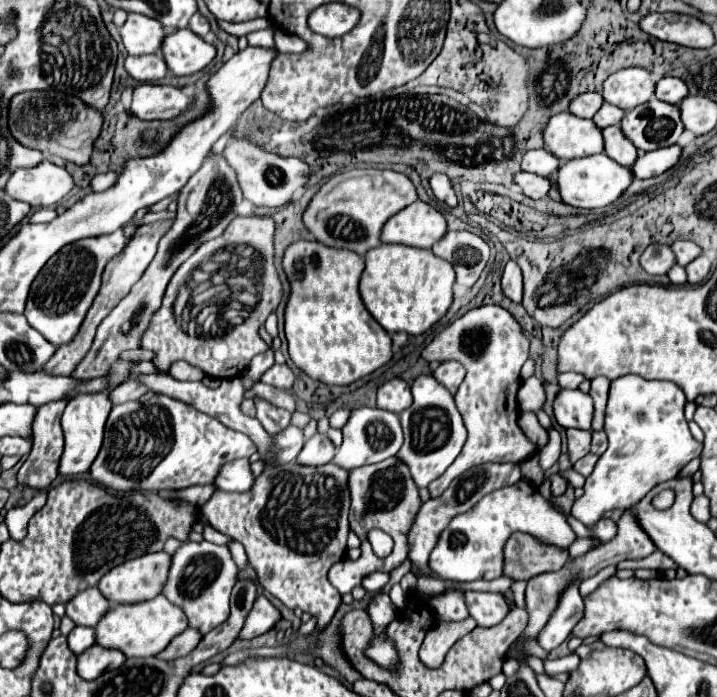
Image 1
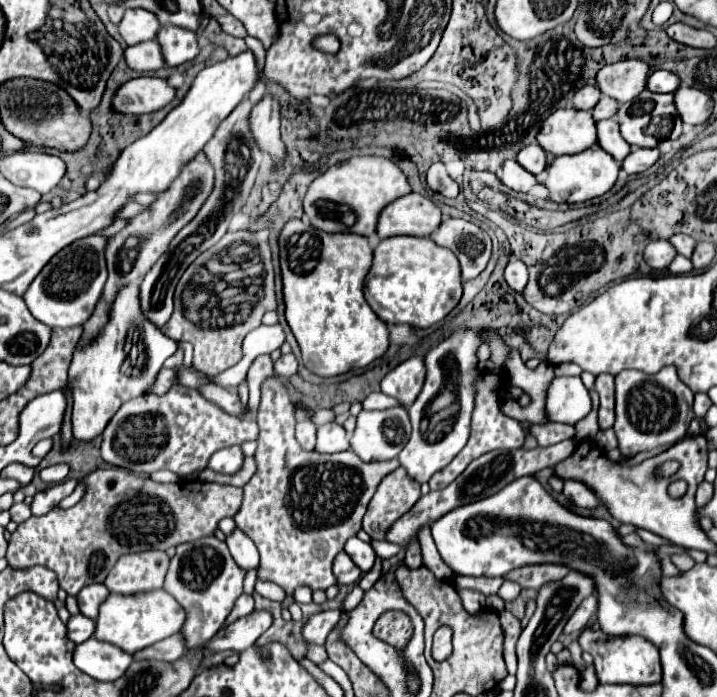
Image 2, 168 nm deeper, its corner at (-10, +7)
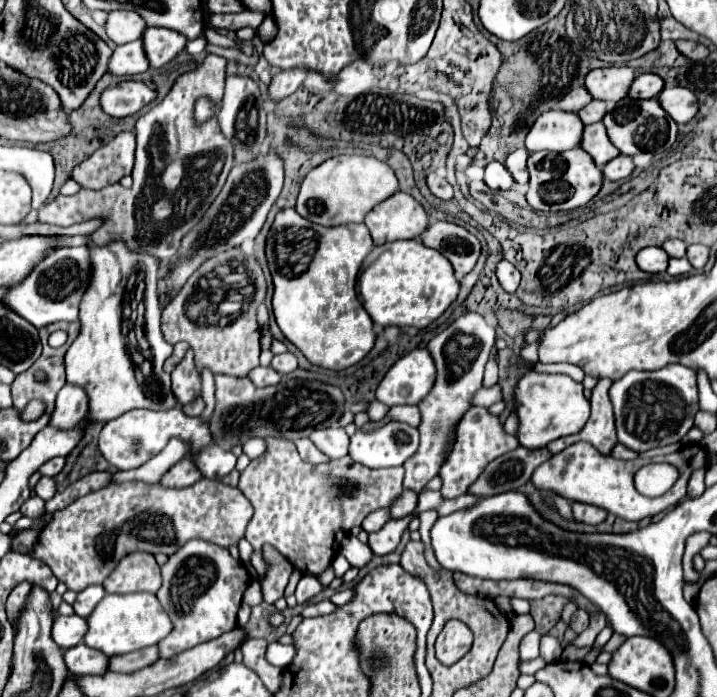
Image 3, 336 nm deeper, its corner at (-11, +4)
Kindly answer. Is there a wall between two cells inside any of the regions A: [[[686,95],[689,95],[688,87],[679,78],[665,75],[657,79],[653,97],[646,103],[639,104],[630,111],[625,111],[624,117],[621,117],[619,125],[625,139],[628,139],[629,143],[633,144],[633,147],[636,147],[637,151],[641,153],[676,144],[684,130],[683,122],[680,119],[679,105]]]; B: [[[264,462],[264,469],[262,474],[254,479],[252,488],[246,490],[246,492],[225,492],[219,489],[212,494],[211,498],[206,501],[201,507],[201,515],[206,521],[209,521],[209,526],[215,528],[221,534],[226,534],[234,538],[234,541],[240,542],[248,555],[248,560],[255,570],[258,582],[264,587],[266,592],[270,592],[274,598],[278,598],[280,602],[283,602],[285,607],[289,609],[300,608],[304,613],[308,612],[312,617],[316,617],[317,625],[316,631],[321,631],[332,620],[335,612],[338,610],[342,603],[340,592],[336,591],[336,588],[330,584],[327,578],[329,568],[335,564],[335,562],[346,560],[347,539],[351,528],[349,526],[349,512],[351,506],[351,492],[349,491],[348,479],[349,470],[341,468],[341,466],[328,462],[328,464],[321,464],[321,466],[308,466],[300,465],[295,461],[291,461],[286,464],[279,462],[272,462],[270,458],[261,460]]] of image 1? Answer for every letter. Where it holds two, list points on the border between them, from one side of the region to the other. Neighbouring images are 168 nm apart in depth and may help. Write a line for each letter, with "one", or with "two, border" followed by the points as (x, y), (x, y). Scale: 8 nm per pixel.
A: two, border (653, 97), (655, 96), (663, 101), (678, 105)
B: one

